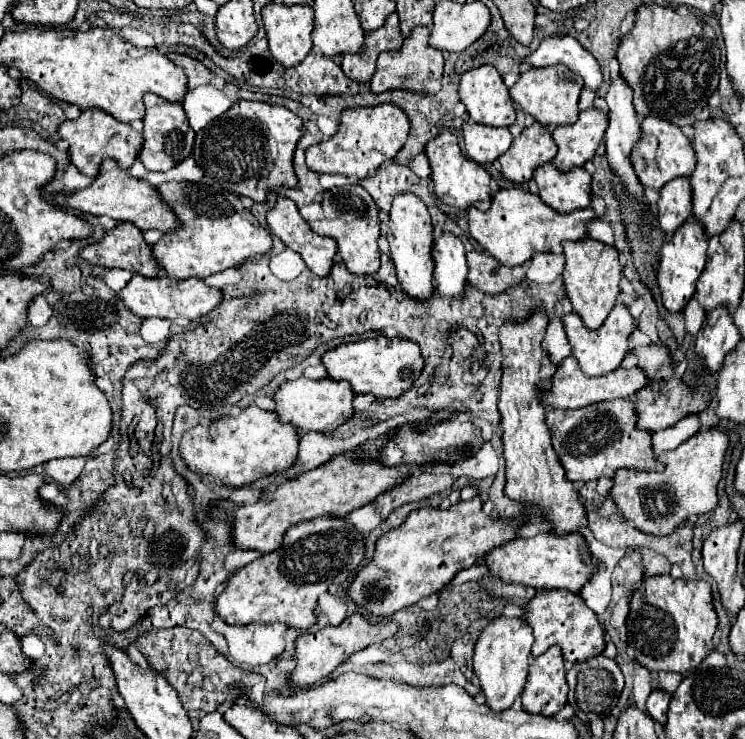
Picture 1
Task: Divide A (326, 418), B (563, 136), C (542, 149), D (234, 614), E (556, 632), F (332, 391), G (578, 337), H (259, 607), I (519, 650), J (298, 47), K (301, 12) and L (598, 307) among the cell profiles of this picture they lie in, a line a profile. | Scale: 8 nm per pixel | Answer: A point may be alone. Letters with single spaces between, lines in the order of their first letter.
A F
B
C
D H
E
G
I
J K
L

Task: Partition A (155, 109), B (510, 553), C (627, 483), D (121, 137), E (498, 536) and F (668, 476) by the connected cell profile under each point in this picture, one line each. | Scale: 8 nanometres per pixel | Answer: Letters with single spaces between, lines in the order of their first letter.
A
B
C F
D
E

